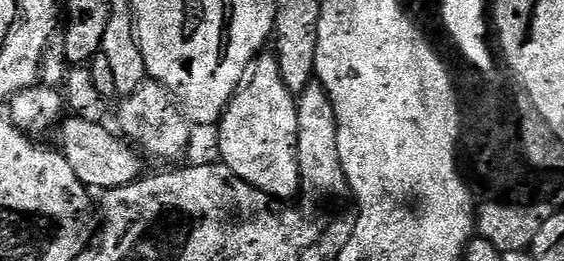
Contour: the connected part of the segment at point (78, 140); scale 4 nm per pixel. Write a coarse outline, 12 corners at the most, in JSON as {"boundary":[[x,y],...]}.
{"boundary":[[70,115],[63,159],[90,191],[143,176],[139,150],[105,124]]}

